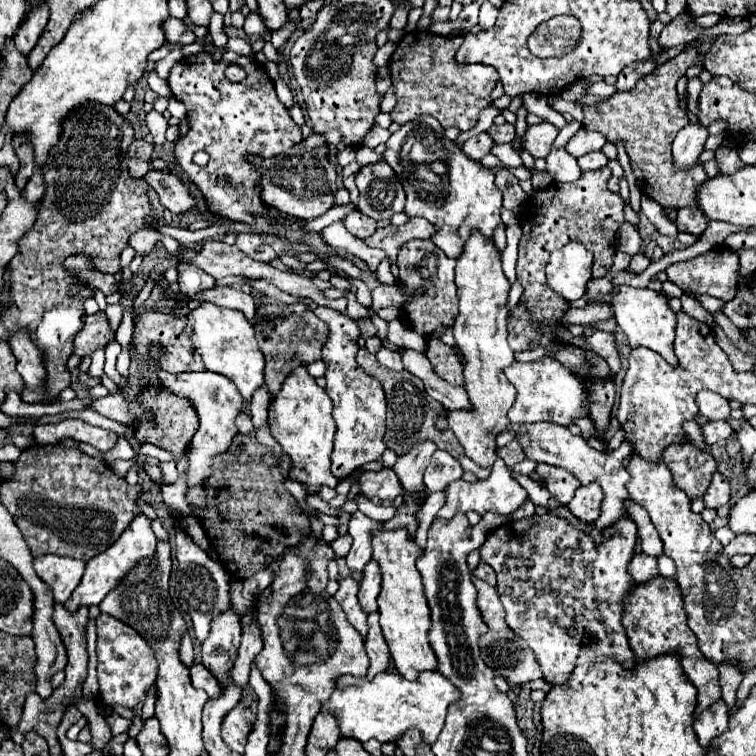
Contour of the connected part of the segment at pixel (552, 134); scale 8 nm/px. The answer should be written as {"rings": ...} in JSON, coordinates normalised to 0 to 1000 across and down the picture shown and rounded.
{"rings":[[[713,163],[713,165],[700,165],[694,179],[692,179],[692,187],[689,187],[689,194],[694,200],[700,200],[708,210],[713,208],[724,208],[726,200],[729,200],[729,192],[737,181],[739,171],[729,163]]]}

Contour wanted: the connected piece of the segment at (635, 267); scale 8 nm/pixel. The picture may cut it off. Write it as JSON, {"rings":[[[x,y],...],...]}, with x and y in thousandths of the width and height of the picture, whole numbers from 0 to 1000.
{"rings":[[[843,335],[843,337],[837,337],[835,351],[829,353],[829,358],[835,358],[835,361],[843,361],[843,364],[845,364],[845,361],[851,361],[856,353],[858,353],[858,343],[856,343],[853,337],[845,337],[845,335]]]}

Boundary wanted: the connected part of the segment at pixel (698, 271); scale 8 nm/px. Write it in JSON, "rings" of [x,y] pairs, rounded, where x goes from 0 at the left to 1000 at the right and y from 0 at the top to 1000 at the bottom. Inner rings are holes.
{"rings":[[[954,327],[919,343],[890,348],[880,358],[885,369],[901,382],[933,388],[954,398],[967,398],[975,388],[978,340],[967,329]]]}

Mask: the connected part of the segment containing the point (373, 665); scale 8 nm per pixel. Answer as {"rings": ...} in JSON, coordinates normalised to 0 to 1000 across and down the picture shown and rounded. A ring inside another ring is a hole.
{"rings":[[[488,811],[488,840],[483,845],[483,858],[485,858],[485,866],[488,866],[488,890],[485,890],[485,896],[493,898],[493,890],[512,888],[515,856],[507,845],[507,837],[504,837],[501,811]]]}

